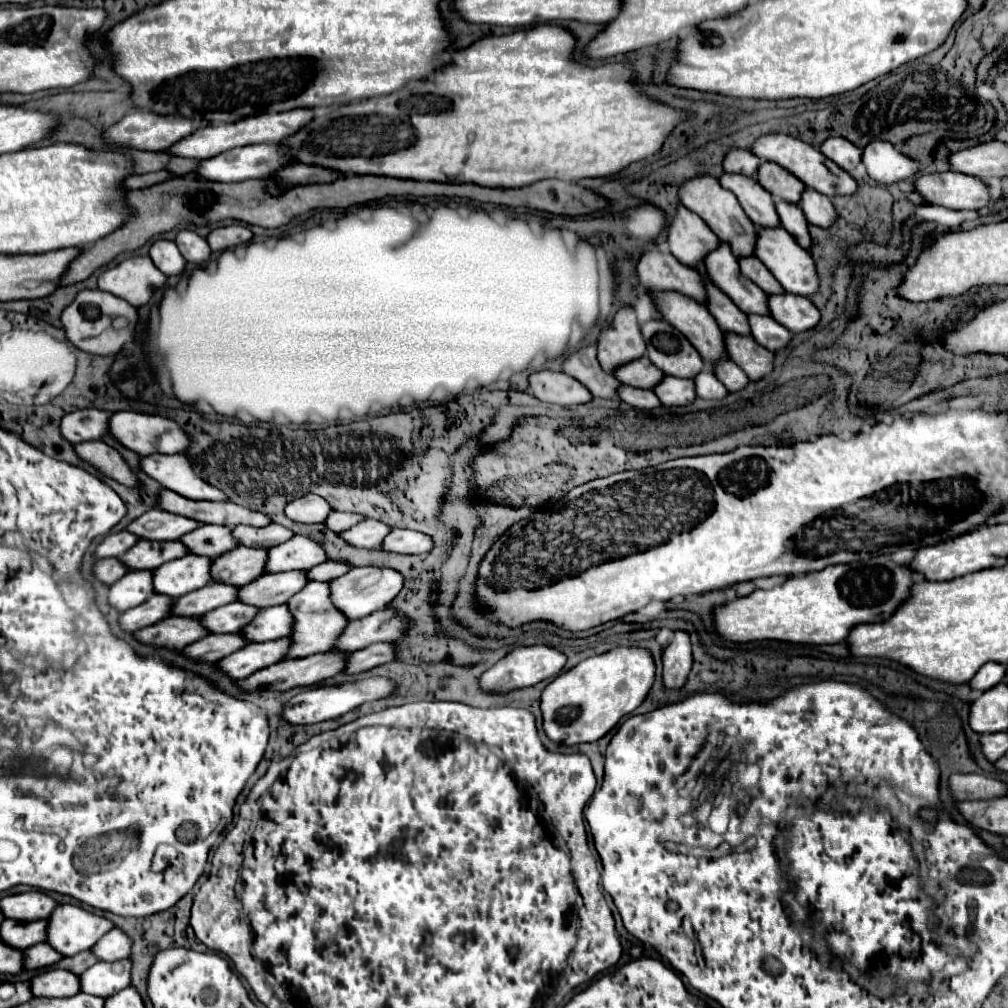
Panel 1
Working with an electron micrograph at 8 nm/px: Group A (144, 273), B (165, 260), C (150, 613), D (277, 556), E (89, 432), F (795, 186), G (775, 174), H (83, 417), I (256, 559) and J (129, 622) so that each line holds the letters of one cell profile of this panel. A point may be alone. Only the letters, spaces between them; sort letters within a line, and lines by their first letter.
A
B
C J
D
E H
F G
I

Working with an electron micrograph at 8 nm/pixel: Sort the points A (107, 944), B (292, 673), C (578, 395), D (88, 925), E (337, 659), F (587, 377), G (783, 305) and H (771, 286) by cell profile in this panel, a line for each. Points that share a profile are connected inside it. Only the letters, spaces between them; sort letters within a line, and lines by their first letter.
A
B E
C
D
F
G
H

